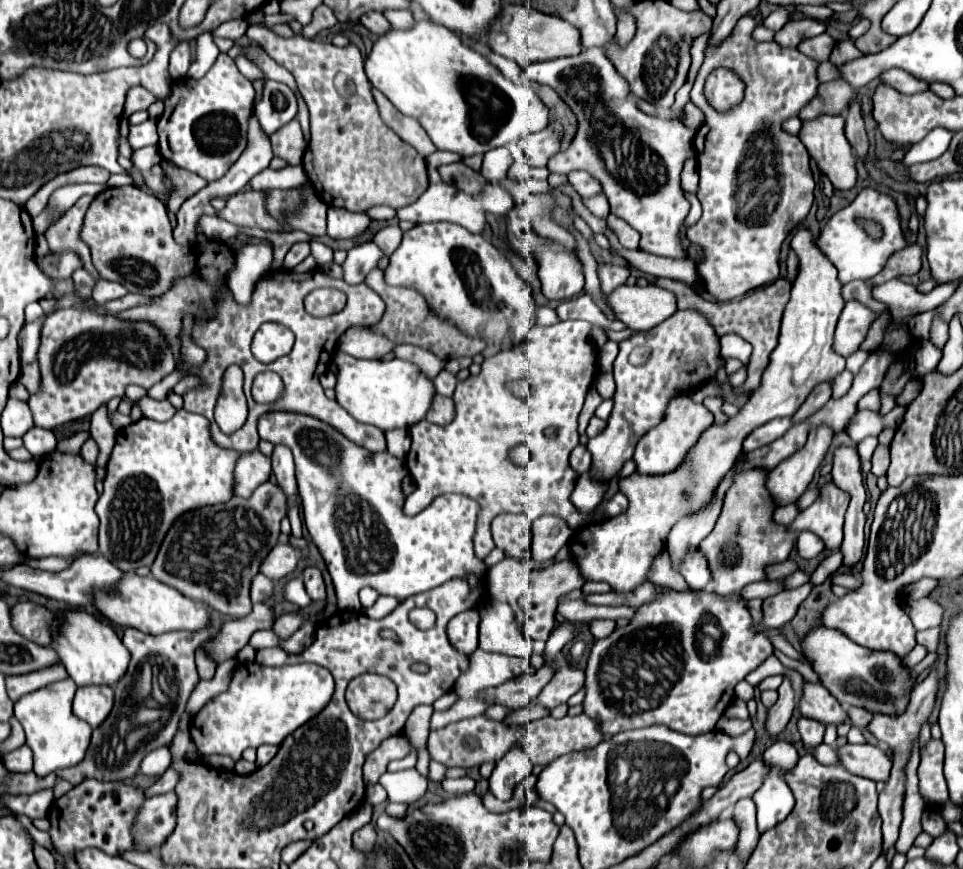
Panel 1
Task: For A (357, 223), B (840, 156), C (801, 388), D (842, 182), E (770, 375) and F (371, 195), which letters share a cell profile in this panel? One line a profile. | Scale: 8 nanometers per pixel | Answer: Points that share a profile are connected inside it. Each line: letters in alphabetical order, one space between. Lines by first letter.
A
B D
C E
F

